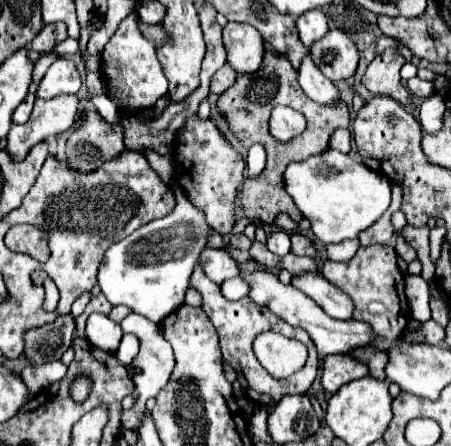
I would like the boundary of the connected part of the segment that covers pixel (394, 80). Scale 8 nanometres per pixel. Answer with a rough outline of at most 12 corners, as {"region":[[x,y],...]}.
{"region":[[395,48],[375,56],[363,74],[371,94],[411,104],[399,70],[405,58]]}

